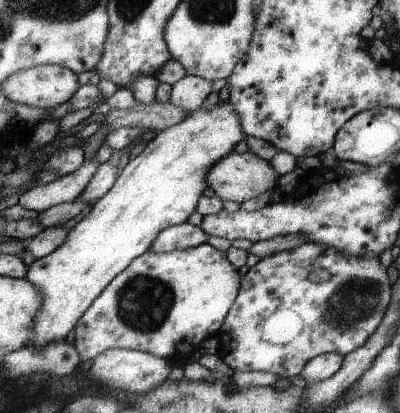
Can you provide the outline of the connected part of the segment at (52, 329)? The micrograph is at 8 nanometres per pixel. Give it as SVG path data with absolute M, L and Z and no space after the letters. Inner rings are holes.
M226 100L216 102L206 110L198 108L186 114L178 123L160 130L148 140L142 151L122 167L112 187L93 203L89 213L68 230L64 243L48 255L35 258L27 267L24 278L41 291L43 305L35 315L32 325L34 335L26 346L43 348L47 343L64 340L68 331L75 326L76 320L117 273L137 255L148 250L151 241L160 231L186 221L192 211L195 211L197 199L207 187L207 171L244 137L240 116Z

